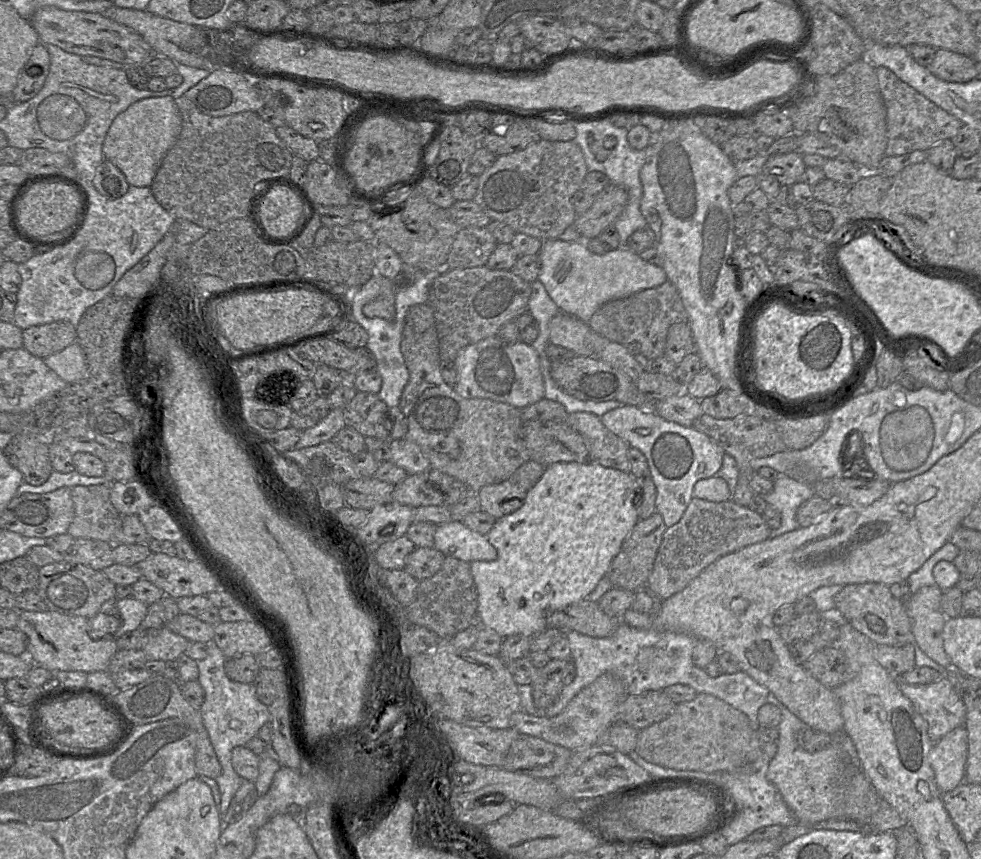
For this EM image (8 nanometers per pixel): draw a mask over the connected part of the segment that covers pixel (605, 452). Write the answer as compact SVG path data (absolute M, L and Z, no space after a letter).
M574 412L567 414L564 422L588 441L591 462L622 472L630 472L627 459L630 446L608 430L599 416L588 412Z

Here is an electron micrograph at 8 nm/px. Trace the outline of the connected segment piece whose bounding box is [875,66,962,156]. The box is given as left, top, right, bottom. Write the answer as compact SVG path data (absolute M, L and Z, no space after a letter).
M875 68L880 92L886 108L887 156L901 156L913 151L927 151L931 146L952 140L962 123L941 109L913 87L899 79L890 69Z

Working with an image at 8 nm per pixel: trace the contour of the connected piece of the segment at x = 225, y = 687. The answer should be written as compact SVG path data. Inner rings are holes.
M213 639L207 642L207 651L207 657L197 661L199 670L197 681L205 692L205 698L199 711L222 768L221 774L215 781L221 794L219 812L224 815L242 780L245 780L233 769L231 762L232 750L235 747L244 746L251 738L255 737L261 726L270 721L270 713L268 707L256 698L251 684L235 682L226 675L225 662L227 658Z

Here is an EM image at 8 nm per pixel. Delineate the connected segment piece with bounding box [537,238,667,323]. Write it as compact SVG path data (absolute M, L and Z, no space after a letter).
M559 238L543 241L537 279L560 312L587 323L605 303L628 297L639 291L660 286L667 281L663 267L651 264L629 248L610 249L605 254L591 252L585 241L563 241Z

